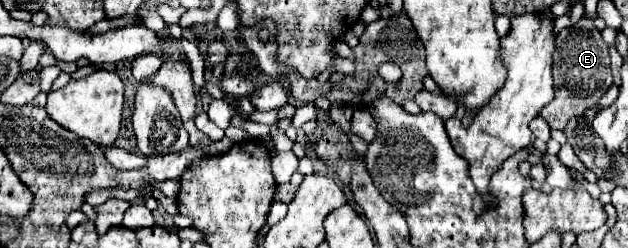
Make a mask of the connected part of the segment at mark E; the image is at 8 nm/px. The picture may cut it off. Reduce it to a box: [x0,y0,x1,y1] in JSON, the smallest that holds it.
[540,18,612,130]

